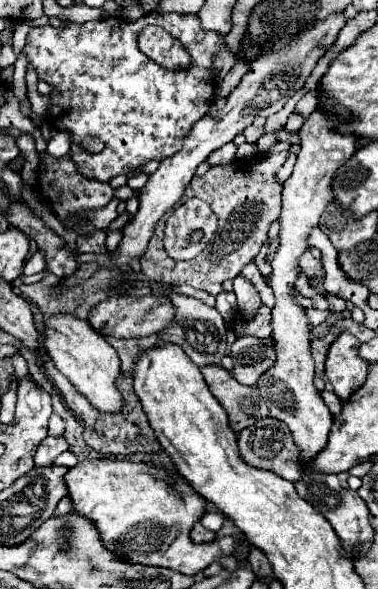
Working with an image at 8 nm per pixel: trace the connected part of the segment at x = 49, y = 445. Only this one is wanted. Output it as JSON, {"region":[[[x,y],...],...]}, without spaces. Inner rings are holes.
{"region":[[[46,437],[46,441],[42,441],[40,443],[40,447],[38,447],[38,453],[36,453],[36,457],[34,457],[34,463],[36,463],[36,467],[46,467],[46,465],[50,465],[62,451],[66,451],[68,449],[68,441],[66,441],[66,437]]]}

